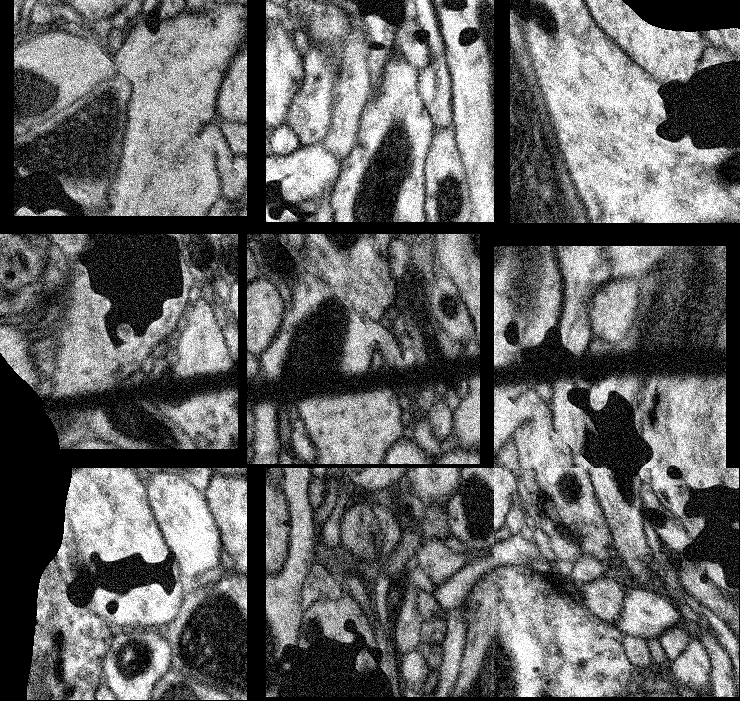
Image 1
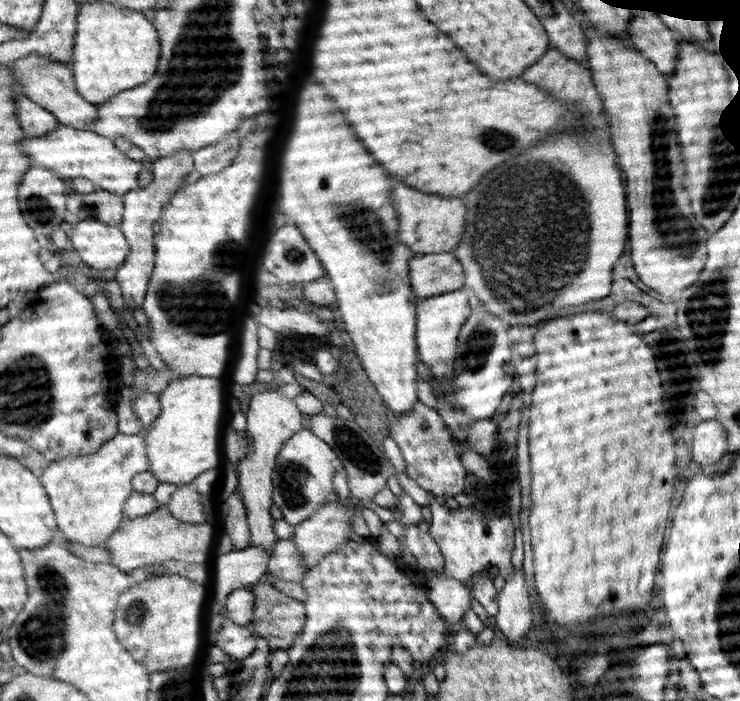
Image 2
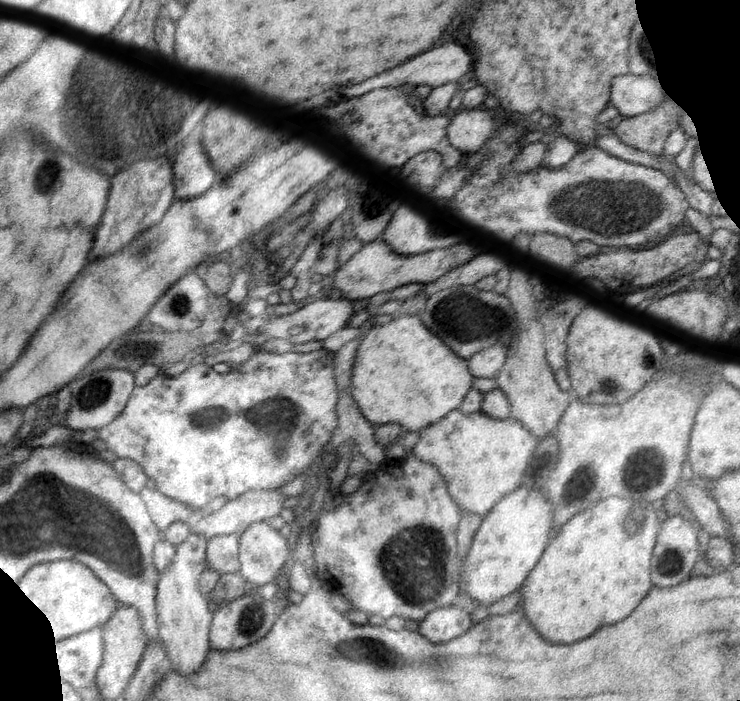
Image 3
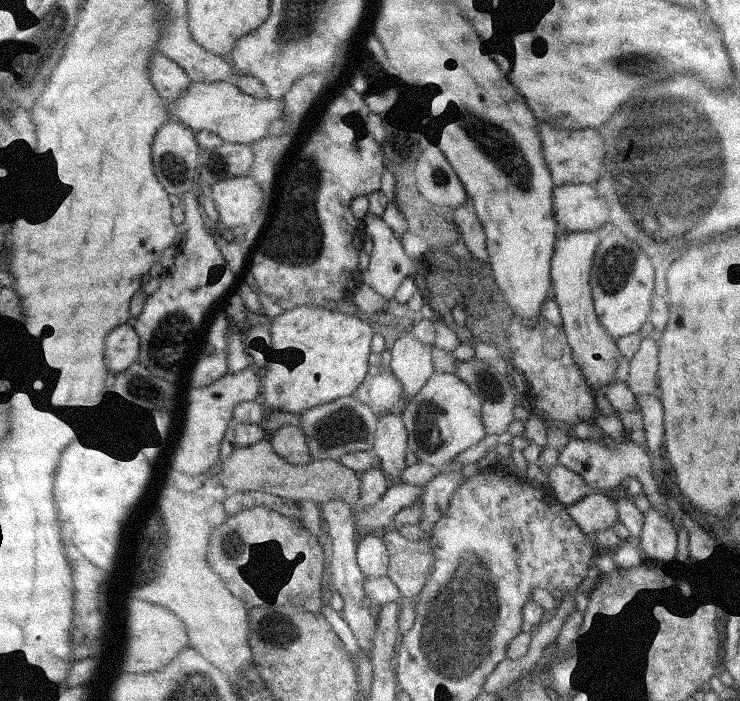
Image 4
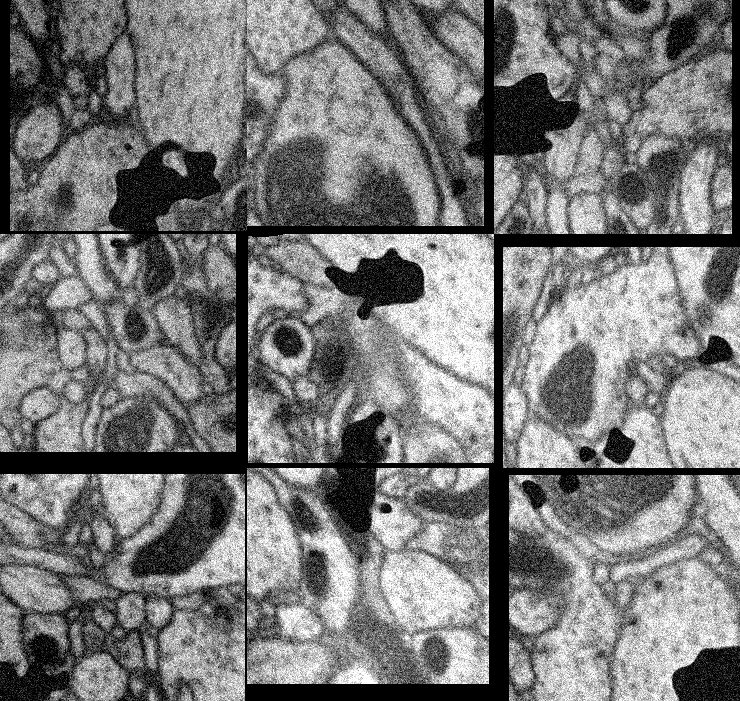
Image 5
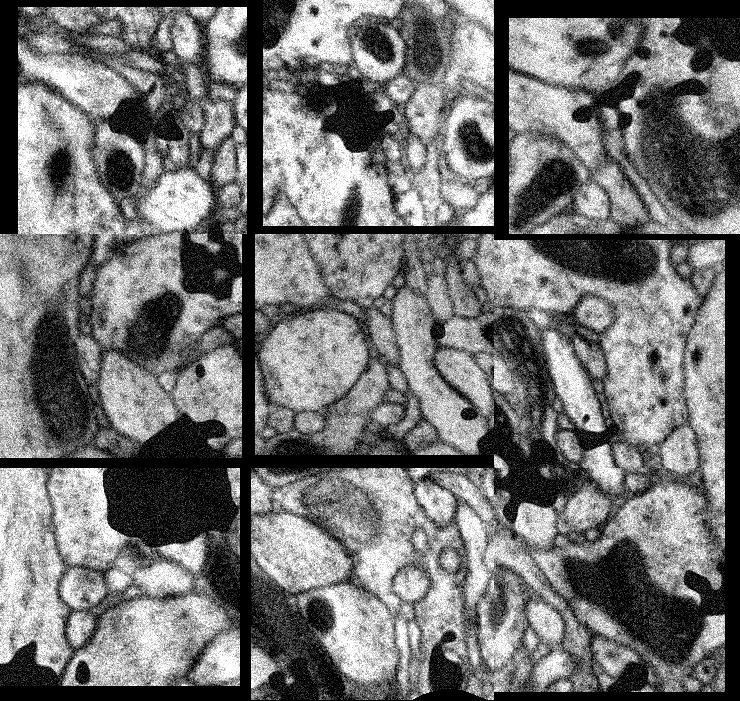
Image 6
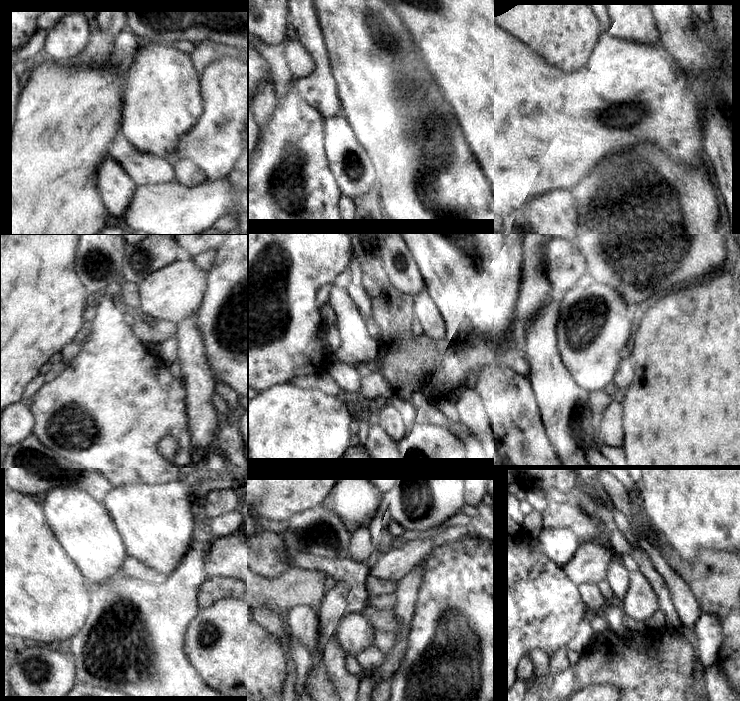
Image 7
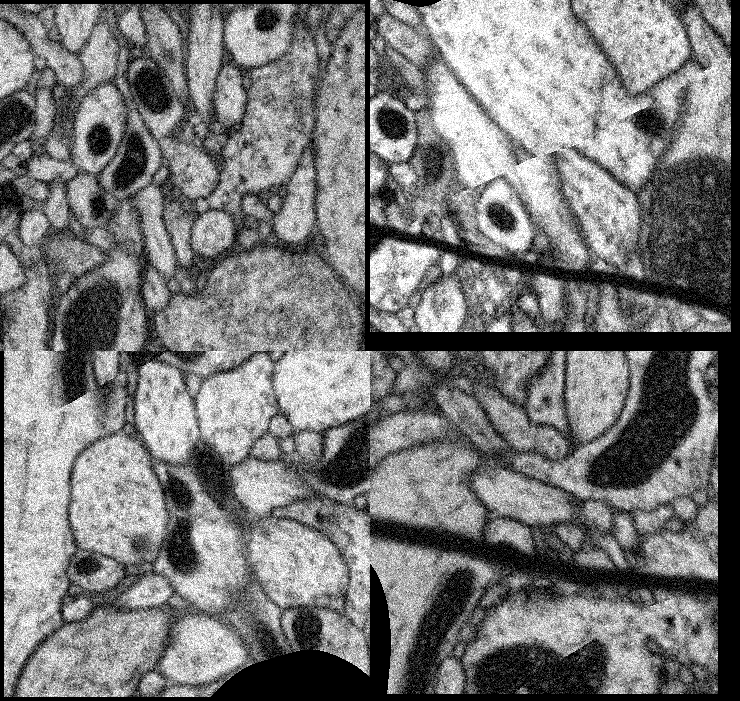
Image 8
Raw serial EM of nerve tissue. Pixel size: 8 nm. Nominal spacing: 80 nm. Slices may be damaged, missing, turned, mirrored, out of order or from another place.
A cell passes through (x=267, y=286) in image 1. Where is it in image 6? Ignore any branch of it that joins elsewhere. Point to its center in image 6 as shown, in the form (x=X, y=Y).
(x=184, y=201)

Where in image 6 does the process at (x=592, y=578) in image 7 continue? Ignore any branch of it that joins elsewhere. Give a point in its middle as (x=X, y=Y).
(x=591, y=506)

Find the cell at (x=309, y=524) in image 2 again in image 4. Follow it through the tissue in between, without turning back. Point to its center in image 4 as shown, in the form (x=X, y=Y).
(x=434, y=503)

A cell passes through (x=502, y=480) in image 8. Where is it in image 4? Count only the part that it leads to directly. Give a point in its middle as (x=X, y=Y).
(x=219, y=108)

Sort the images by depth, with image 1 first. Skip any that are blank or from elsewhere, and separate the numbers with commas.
1, 7, 4, 2, 3, 8, 5, 6

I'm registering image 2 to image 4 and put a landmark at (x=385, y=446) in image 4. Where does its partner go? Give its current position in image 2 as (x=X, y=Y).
(x=247, y=499)

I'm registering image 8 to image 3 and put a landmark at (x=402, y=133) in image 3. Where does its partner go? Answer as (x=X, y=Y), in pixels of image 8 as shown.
(x=243, y=176)

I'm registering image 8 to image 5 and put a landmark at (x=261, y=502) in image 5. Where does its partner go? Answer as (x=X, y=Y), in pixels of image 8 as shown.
(x=134, y=472)

